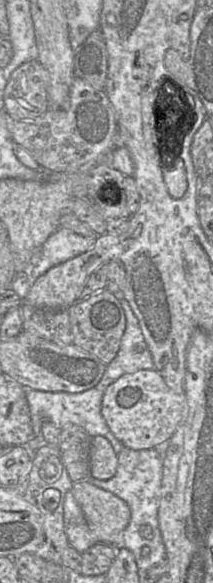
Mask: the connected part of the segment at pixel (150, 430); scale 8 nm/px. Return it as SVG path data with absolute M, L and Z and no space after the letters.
M154 369L124 374L103 395L101 413L116 438L126 448L145 450L169 441L186 416L186 398L177 393Z

